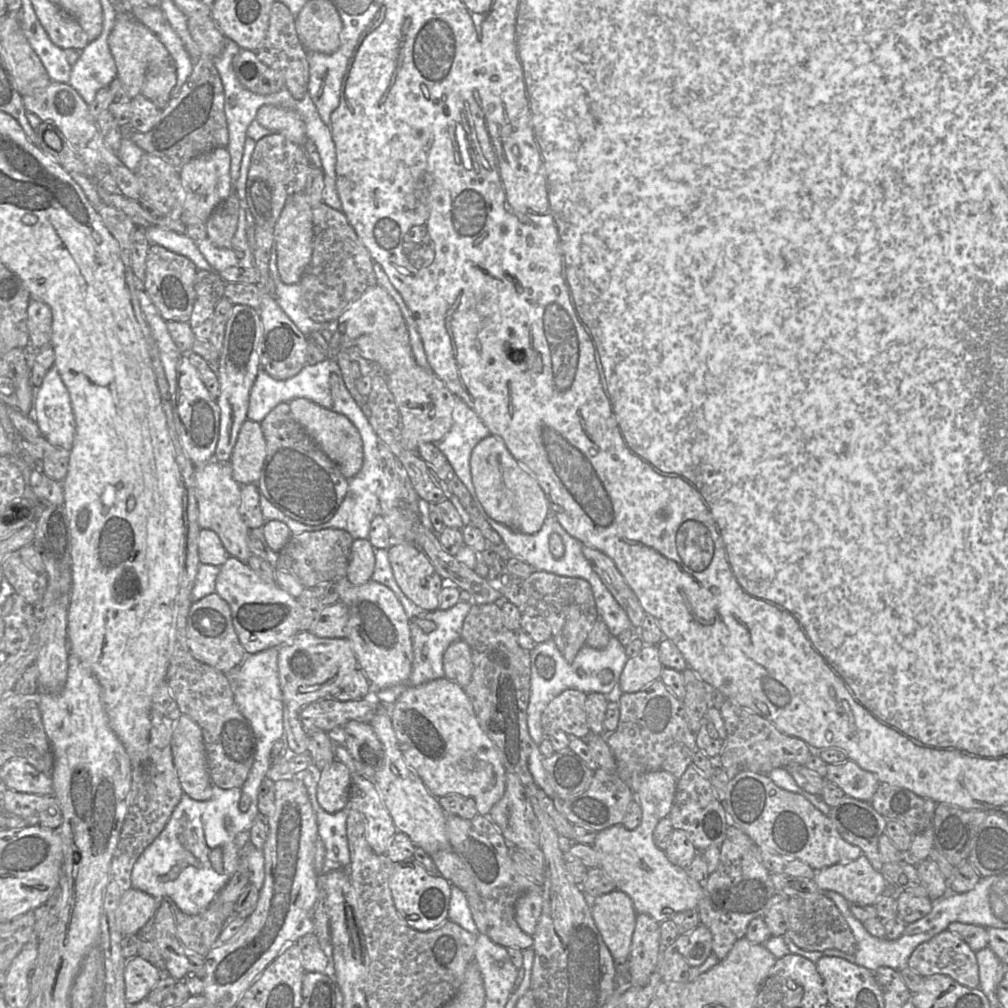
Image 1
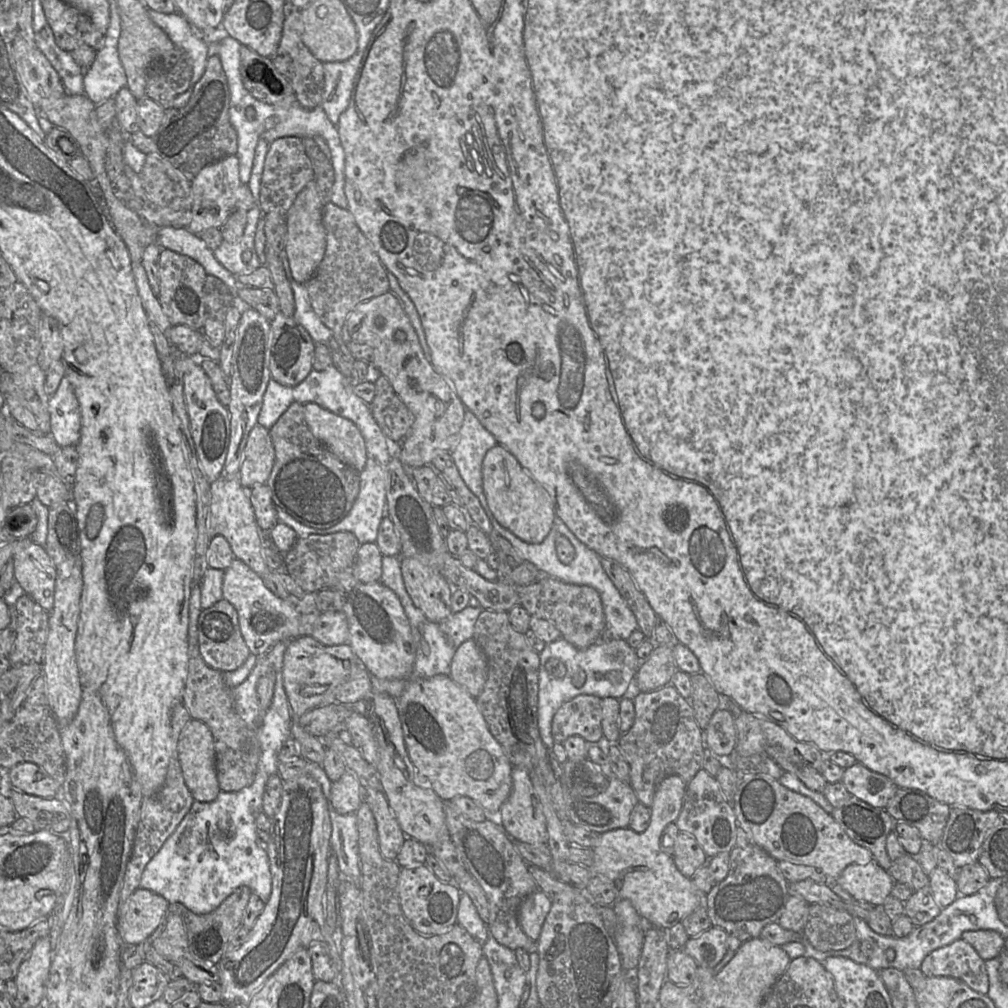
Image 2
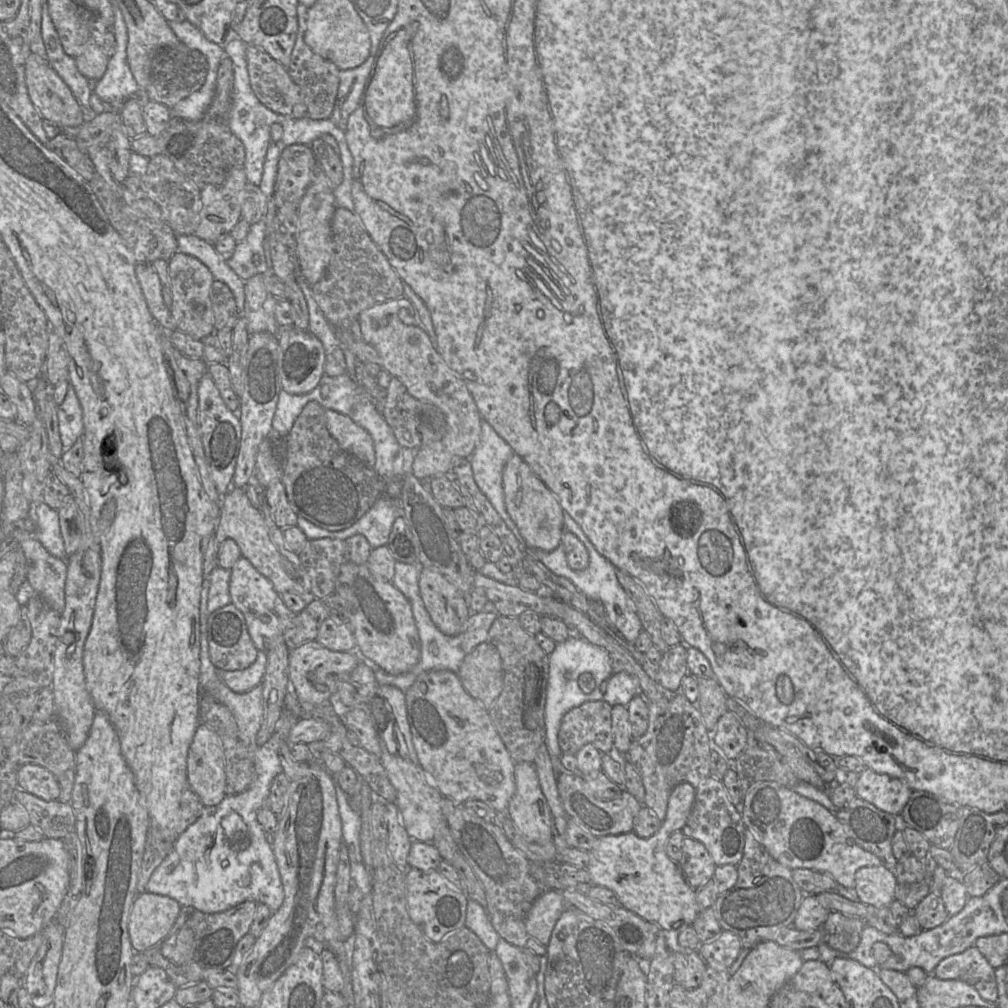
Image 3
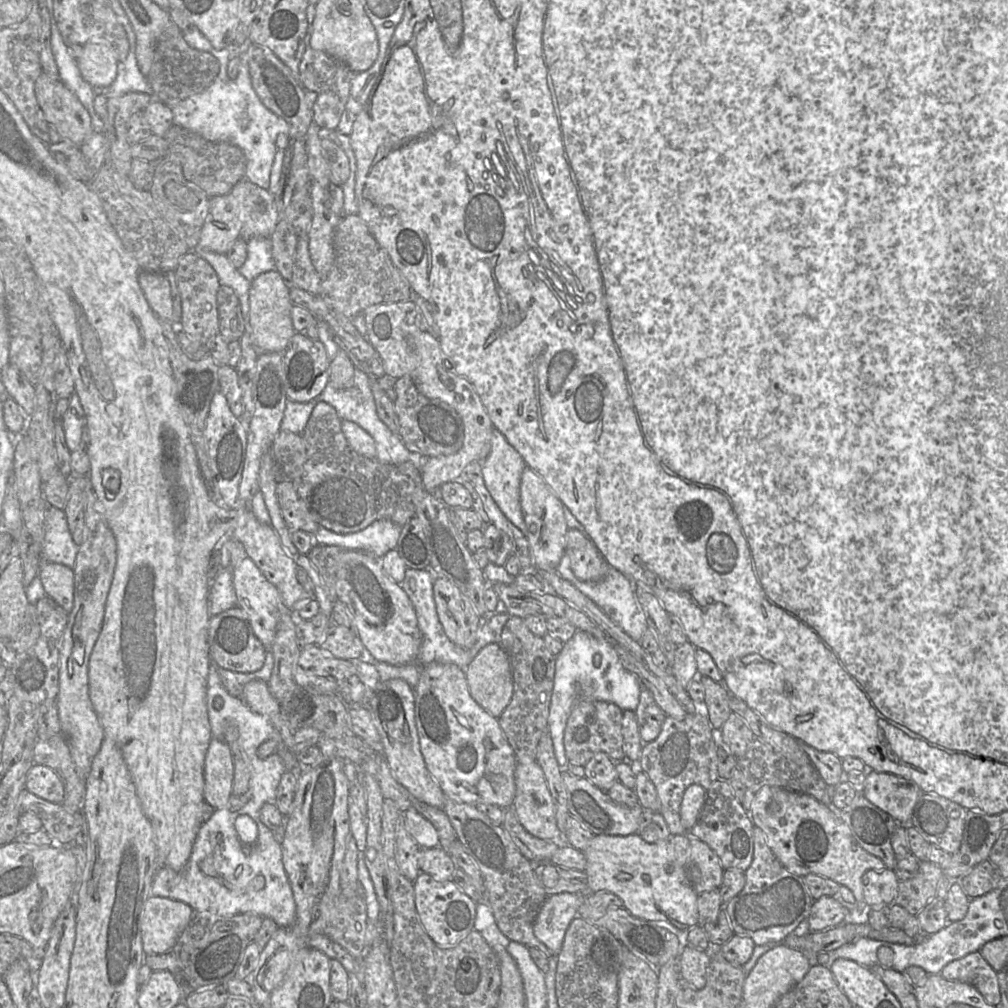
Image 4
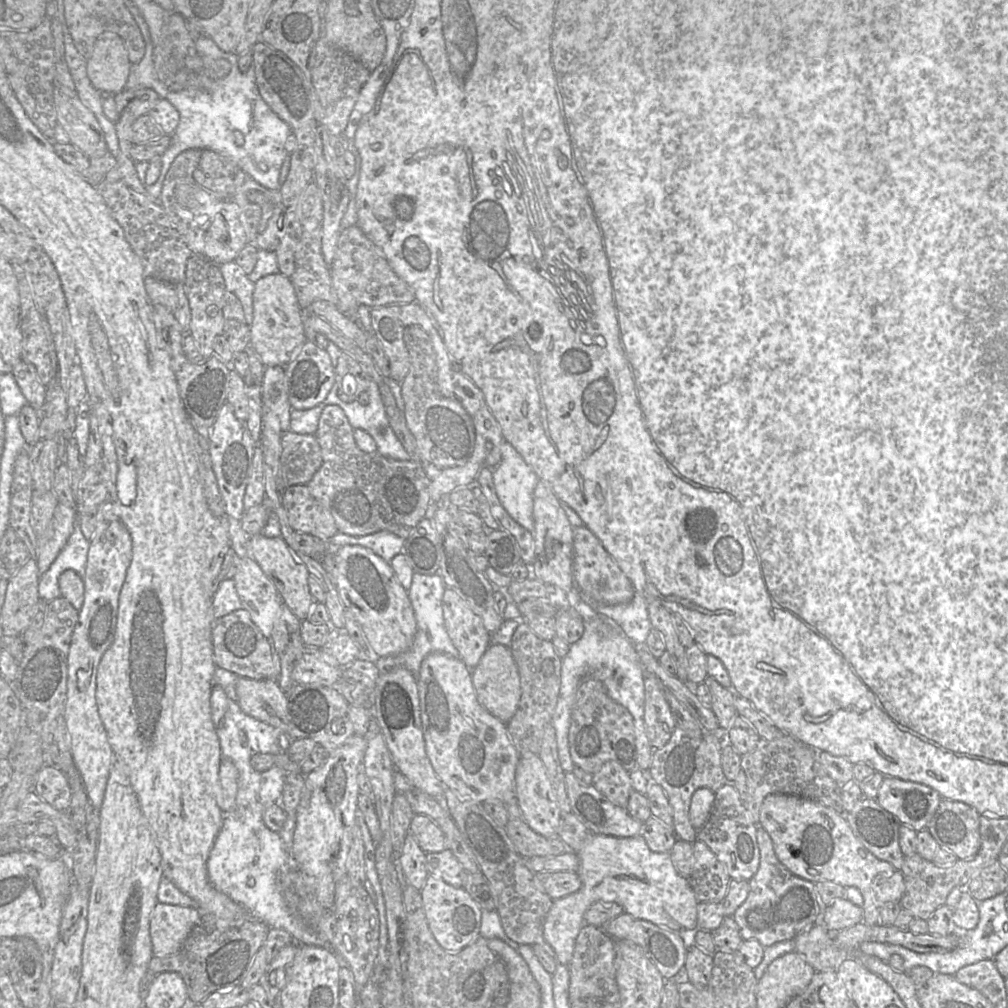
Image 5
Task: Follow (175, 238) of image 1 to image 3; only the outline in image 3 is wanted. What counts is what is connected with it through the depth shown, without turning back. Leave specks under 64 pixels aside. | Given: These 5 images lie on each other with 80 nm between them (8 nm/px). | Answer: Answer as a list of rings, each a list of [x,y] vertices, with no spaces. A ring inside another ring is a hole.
[[[195,234],[177,236],[178,252],[196,257],[211,272],[215,280],[225,283],[231,290],[240,316],[245,310],[245,283],[215,250],[214,245],[197,237]]]

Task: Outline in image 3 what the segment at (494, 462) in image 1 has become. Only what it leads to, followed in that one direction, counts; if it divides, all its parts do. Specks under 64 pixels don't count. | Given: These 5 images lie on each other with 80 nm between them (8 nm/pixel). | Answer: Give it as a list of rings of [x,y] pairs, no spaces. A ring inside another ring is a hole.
[[[513,454],[504,467],[503,489],[506,510],[526,544],[544,551],[556,549],[564,531],[563,508],[556,495],[517,454]]]

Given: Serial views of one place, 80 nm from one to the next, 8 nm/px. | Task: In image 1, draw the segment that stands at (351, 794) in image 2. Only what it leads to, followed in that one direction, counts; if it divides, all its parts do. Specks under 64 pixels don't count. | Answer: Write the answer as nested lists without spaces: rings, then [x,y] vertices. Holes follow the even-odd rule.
[[[338,760],[320,771],[317,785],[317,801],[320,807],[330,813],[347,808],[353,773]]]

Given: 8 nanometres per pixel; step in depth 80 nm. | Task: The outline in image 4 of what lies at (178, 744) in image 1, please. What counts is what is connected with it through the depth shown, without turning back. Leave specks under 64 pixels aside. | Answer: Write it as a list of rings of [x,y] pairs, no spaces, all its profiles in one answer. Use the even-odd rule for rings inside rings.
[[[212,738],[204,761],[204,800],[215,810],[228,806],[234,777],[233,754],[223,740]]]

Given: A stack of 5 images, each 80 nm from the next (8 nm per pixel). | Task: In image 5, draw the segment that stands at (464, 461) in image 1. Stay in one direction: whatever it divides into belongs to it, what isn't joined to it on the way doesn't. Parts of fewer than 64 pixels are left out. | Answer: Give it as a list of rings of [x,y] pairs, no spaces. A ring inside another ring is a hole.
[[[507,441],[502,445],[501,461],[492,473],[502,506],[515,521],[532,532],[533,492],[539,481],[537,474]]]

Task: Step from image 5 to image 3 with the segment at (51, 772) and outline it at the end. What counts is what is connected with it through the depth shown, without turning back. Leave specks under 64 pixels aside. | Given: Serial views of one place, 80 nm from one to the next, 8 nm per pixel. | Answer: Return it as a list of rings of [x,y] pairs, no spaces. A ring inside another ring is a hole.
[[[33,764],[19,766],[17,781],[20,790],[45,801],[59,800],[61,789],[54,775],[46,768]]]

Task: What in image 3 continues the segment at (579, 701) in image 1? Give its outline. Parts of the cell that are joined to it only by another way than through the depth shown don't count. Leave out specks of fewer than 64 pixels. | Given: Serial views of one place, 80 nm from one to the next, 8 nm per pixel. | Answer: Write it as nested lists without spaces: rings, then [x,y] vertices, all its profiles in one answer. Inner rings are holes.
[[[587,701],[569,710],[558,733],[562,752],[575,756],[584,745],[590,744],[602,754],[609,753],[614,747],[612,707],[605,701]]]

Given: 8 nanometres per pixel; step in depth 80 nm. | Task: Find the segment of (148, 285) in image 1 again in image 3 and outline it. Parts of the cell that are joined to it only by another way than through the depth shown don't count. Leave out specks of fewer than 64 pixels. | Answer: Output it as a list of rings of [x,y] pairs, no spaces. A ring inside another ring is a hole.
[[[176,252],[168,261],[172,303],[170,312],[175,327],[202,341],[215,332],[215,315],[210,300],[210,289],[215,280],[209,269],[196,257]]]

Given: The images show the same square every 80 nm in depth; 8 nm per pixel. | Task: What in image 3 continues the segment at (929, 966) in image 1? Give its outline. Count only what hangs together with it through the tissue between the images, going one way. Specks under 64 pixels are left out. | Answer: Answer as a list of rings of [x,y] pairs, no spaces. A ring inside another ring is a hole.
[[[972,946],[941,960],[932,975],[942,980],[964,981],[973,986],[984,1000],[996,1003],[998,990],[994,971],[979,950]]]

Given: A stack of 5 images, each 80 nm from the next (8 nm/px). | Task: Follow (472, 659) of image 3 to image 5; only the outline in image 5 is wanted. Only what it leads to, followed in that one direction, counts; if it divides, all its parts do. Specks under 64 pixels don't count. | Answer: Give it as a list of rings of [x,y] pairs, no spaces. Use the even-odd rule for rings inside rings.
[[[490,644],[477,666],[471,670],[471,677],[481,705],[507,724],[514,716],[521,697],[519,672],[510,648],[502,644]]]

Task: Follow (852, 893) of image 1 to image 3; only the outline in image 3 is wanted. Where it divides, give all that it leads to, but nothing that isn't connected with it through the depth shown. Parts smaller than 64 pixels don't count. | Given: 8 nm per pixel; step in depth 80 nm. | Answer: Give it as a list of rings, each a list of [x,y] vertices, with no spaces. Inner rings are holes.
[[[883,865],[862,867],[855,874],[854,890],[859,902],[884,907],[895,900],[897,883],[894,872]]]

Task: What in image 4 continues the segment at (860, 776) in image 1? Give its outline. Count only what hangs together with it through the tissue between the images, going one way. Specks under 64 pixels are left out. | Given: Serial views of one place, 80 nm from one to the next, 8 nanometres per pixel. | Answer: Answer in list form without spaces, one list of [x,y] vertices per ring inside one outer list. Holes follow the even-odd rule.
[[[866,771],[862,795],[889,814],[899,825],[909,825],[913,809],[922,794],[921,789],[903,777]]]

